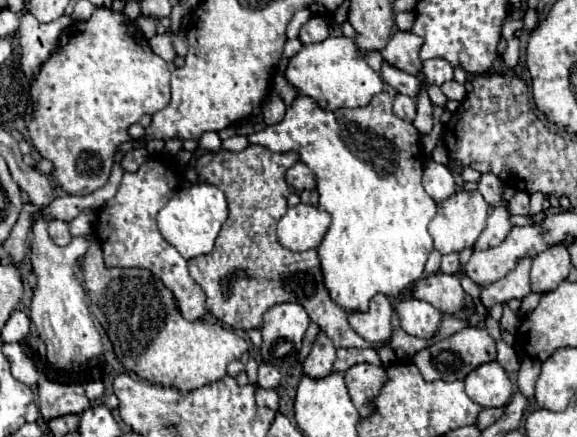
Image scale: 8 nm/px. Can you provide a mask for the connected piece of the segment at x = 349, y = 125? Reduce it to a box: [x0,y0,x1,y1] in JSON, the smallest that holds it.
[248,91,436,313]

